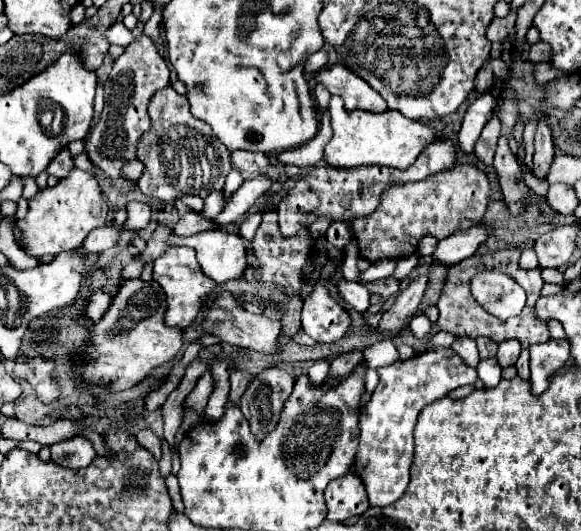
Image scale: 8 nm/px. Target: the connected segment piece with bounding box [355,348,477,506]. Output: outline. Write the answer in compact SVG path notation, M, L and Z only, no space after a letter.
M431 348L409 360L397 360L395 364L379 368L377 372L379 372L379 384L377 384L369 404L363 408L363 412L359 416L361 432L359 432L359 448L357 448L357 456L355 456L355 472L365 484L371 506L387 506L387 504L393 504L405 492L405 488L409 484L409 466L411 466L411 458L413 458L413 430L415 430L419 412L427 404L435 402L437 398L447 396L449 390L453 390L457 386L465 386L465 384L475 384L477 370L469 368L467 364L461 364L459 356L451 348Z

